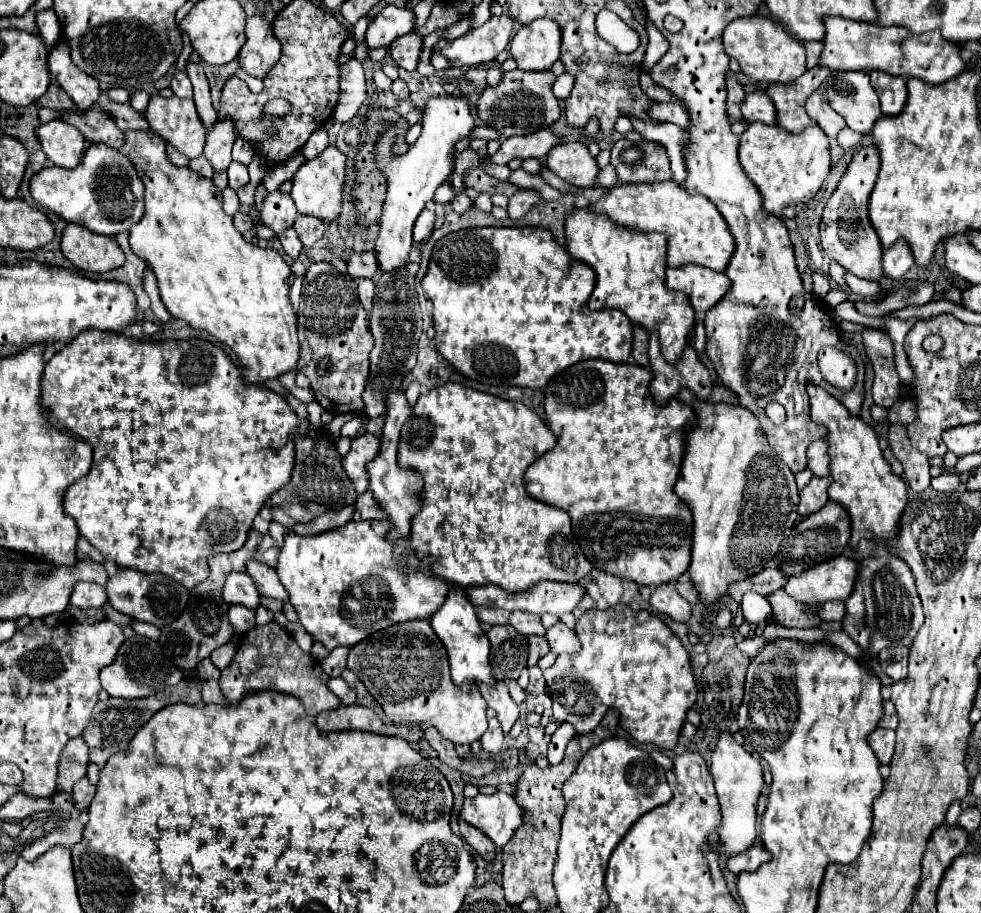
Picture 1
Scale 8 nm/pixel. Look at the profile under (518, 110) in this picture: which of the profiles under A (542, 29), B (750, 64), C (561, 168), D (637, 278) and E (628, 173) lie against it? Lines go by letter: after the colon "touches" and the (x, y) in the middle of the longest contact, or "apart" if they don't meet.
A: touches (533, 71)
B: apart
C: apart
D: apart
E: apart

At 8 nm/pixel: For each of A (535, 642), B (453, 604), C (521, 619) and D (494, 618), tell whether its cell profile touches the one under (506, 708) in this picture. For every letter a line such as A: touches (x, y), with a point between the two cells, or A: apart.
A: apart
B: touches (486, 683)
C: apart
D: apart

